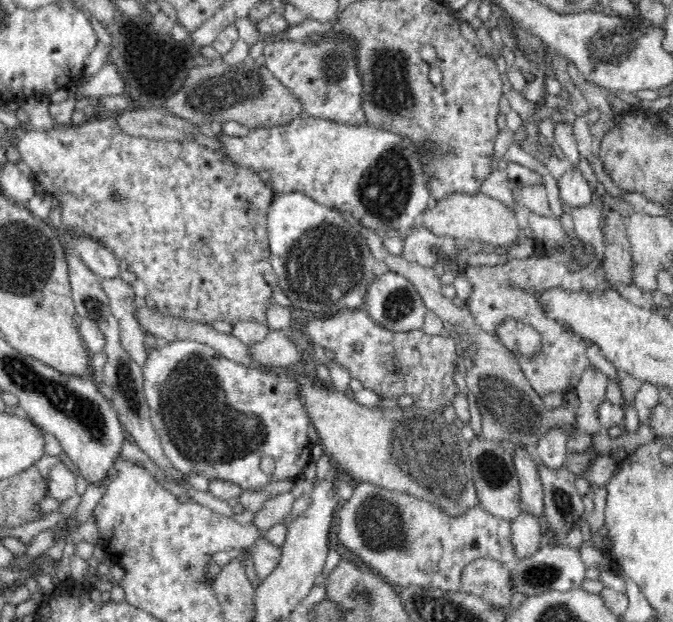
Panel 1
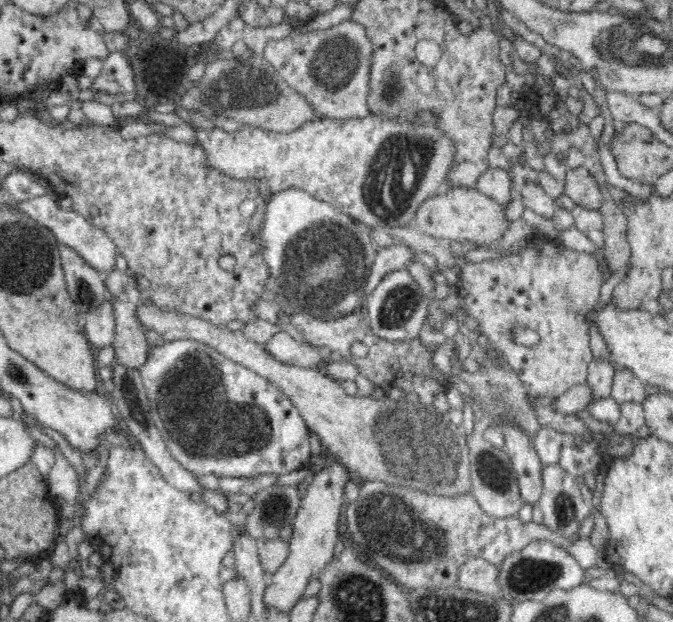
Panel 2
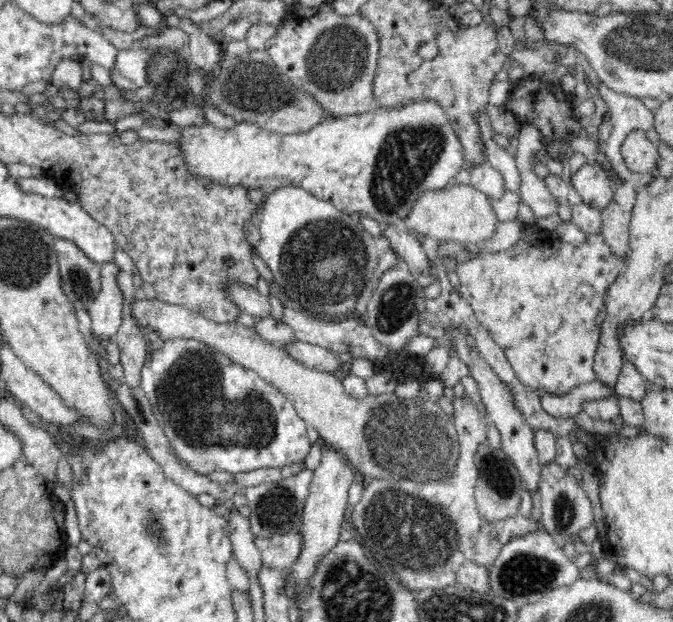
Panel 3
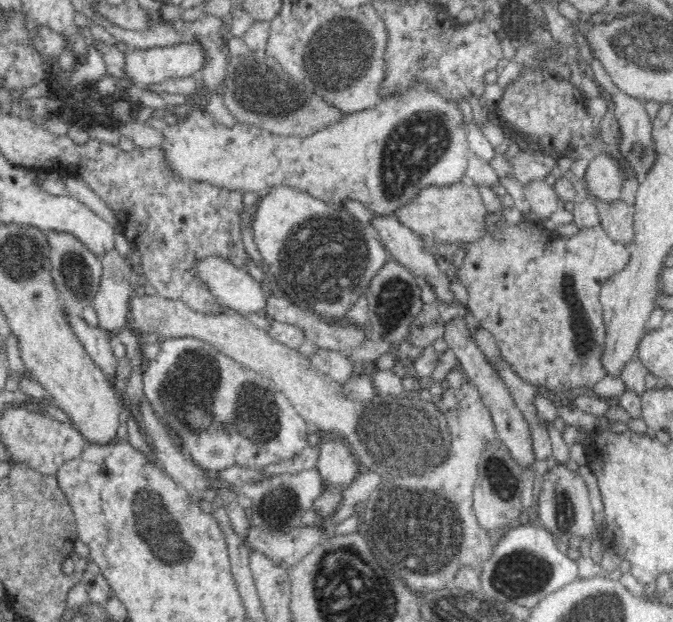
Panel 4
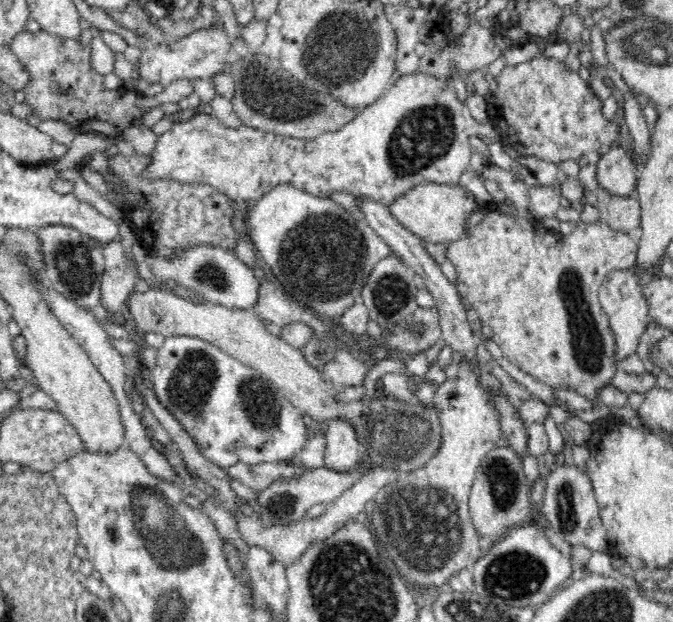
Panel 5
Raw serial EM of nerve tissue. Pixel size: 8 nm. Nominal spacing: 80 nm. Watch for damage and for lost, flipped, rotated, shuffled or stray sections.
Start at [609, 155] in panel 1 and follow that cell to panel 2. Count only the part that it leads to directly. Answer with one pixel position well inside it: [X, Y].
[638, 154]

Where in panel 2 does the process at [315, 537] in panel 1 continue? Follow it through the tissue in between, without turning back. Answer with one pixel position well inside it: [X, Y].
[316, 527]

